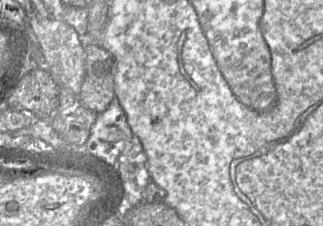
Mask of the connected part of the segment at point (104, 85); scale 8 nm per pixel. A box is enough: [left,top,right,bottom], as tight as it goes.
[78,41,116,114]

